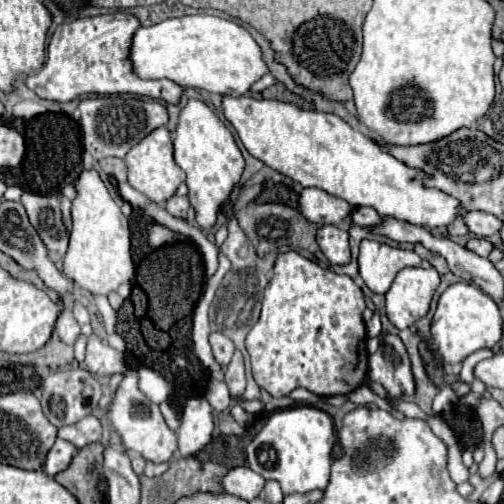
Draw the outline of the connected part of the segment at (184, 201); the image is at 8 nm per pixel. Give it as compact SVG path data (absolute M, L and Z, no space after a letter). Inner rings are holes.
M172 196L172 198L164 204L164 208L168 210L168 214L172 214L172 216L176 216L176 218L186 218L186 212L188 212L190 204L188 204L188 198L186 198L186 196Z

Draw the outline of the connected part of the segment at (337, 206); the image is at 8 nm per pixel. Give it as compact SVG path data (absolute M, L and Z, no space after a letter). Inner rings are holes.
M304 188L300 190L300 212L314 224L340 224L352 206L320 188Z

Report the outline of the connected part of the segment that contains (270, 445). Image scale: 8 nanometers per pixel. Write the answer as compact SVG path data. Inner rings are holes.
M294 406L276 410L256 438L248 444L248 464L254 472L264 478L278 480L282 492L308 494L312 490L324 490L330 476L330 452L334 446L334 424L332 418L314 406Z

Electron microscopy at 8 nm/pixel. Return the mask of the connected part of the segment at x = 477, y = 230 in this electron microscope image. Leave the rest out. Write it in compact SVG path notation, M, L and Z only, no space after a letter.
M468 212L468 214L464 214L464 224L468 226L468 232L472 232L478 238L492 236L502 226L502 222L496 216L486 214L486 212Z

